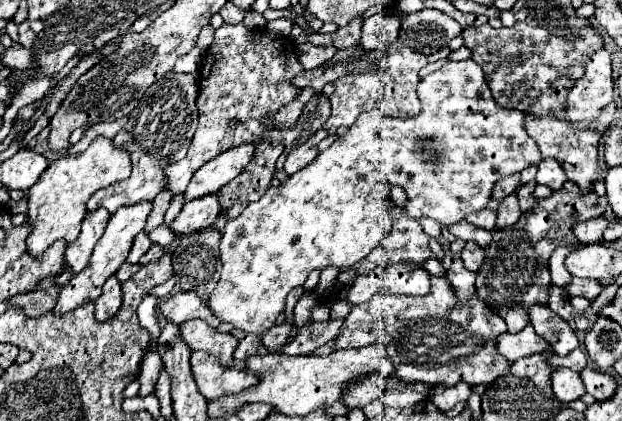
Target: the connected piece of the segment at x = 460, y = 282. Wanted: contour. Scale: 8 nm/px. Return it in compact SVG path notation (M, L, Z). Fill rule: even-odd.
M454 255L454 261L450 265L450 269L446 271L446 277L450 279L452 287L456 289L456 295L464 301L470 299L474 295L474 281L476 281L476 273L468 271L460 259L460 255Z

